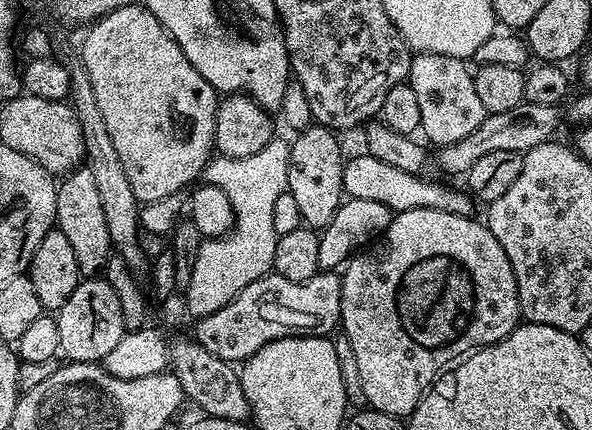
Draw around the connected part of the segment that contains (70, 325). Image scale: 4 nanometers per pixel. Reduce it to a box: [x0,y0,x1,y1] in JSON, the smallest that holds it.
[54,276,125,363]

